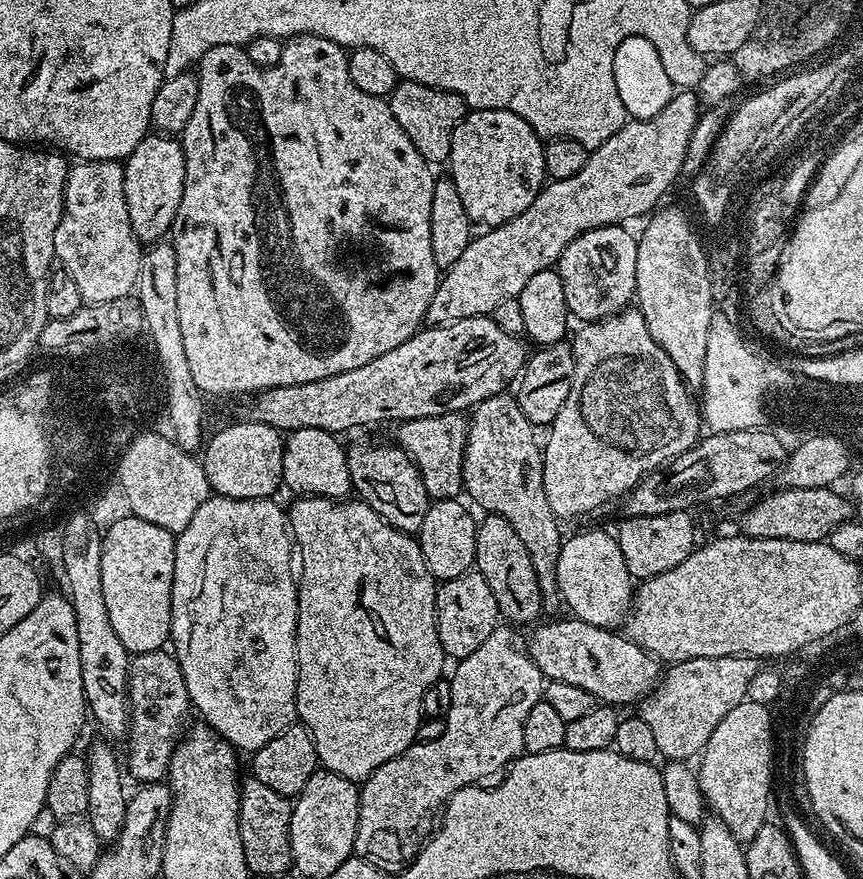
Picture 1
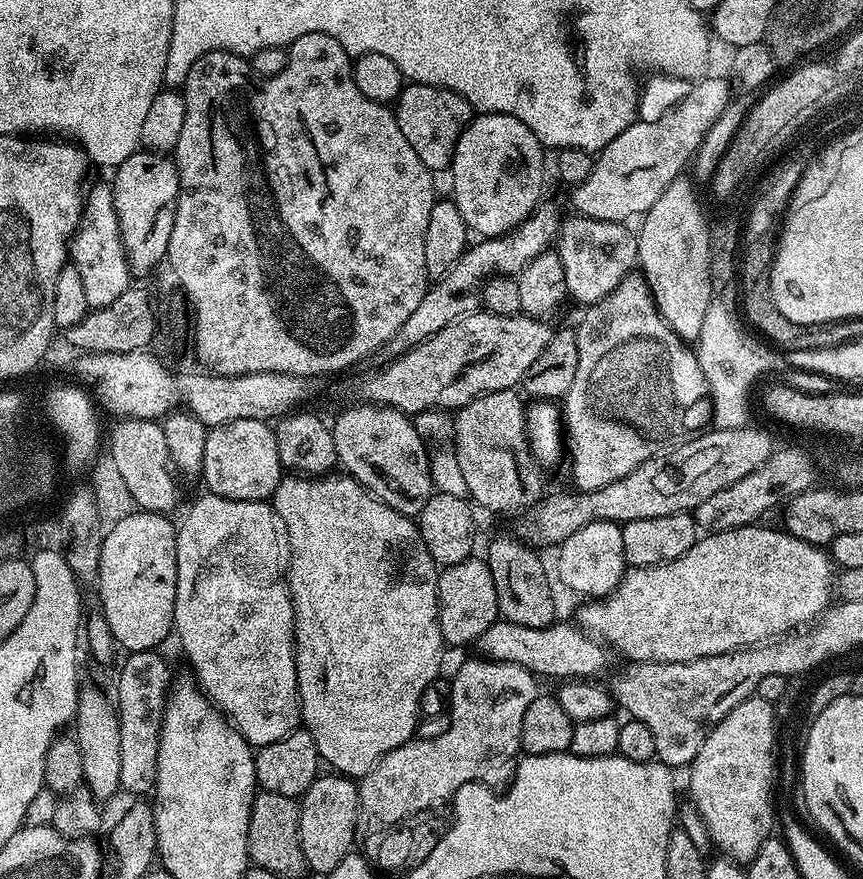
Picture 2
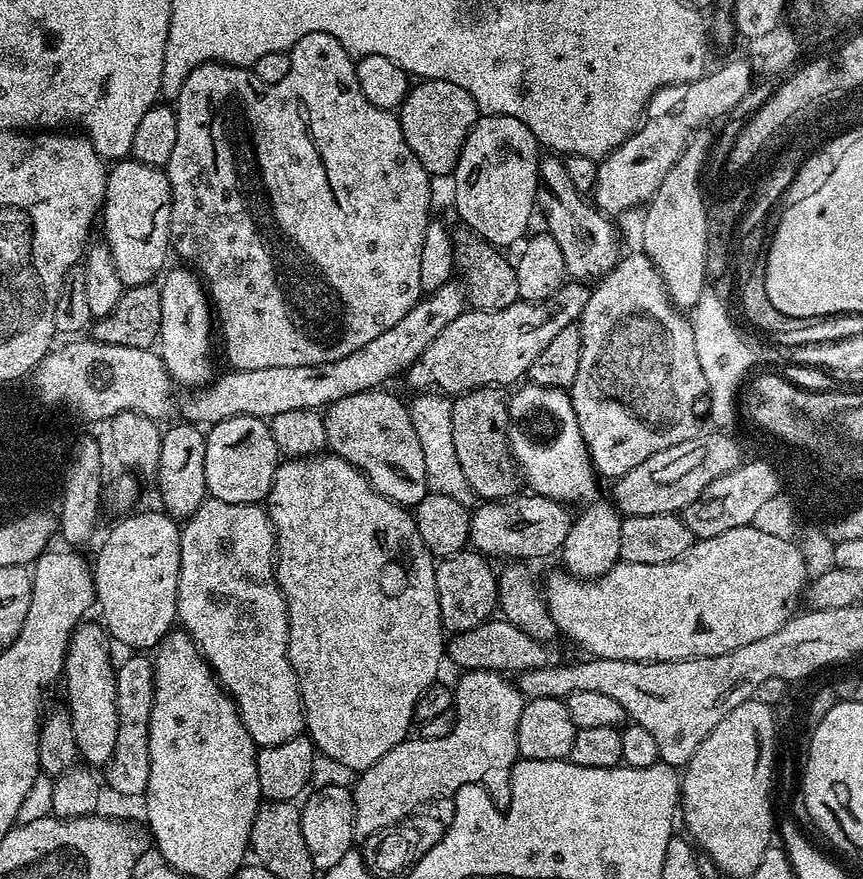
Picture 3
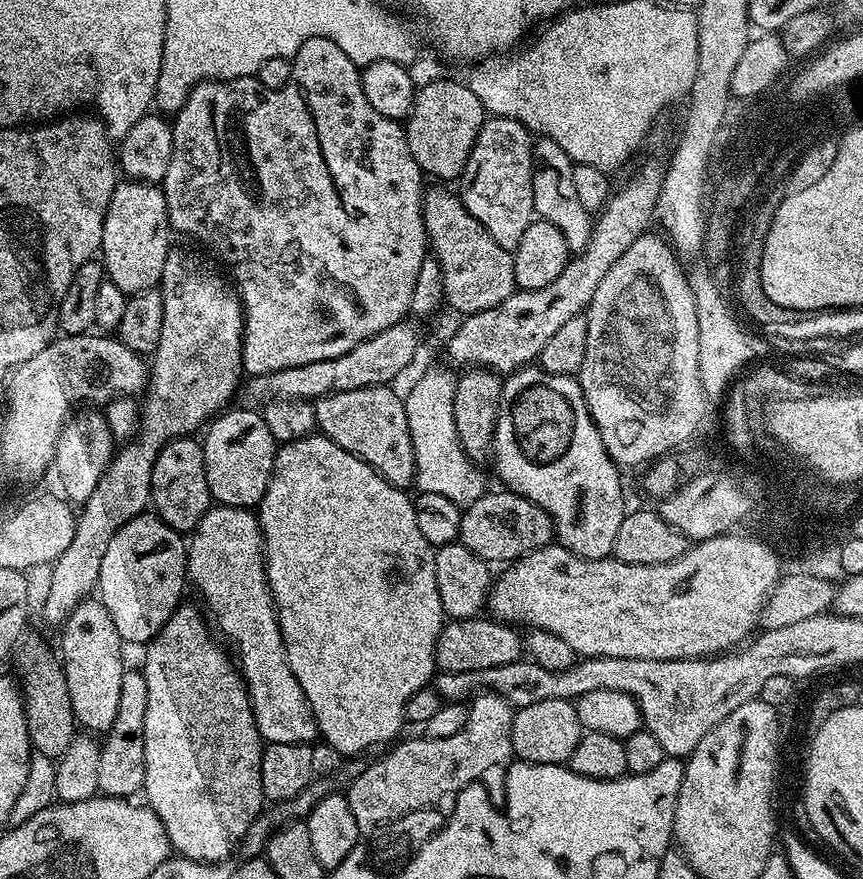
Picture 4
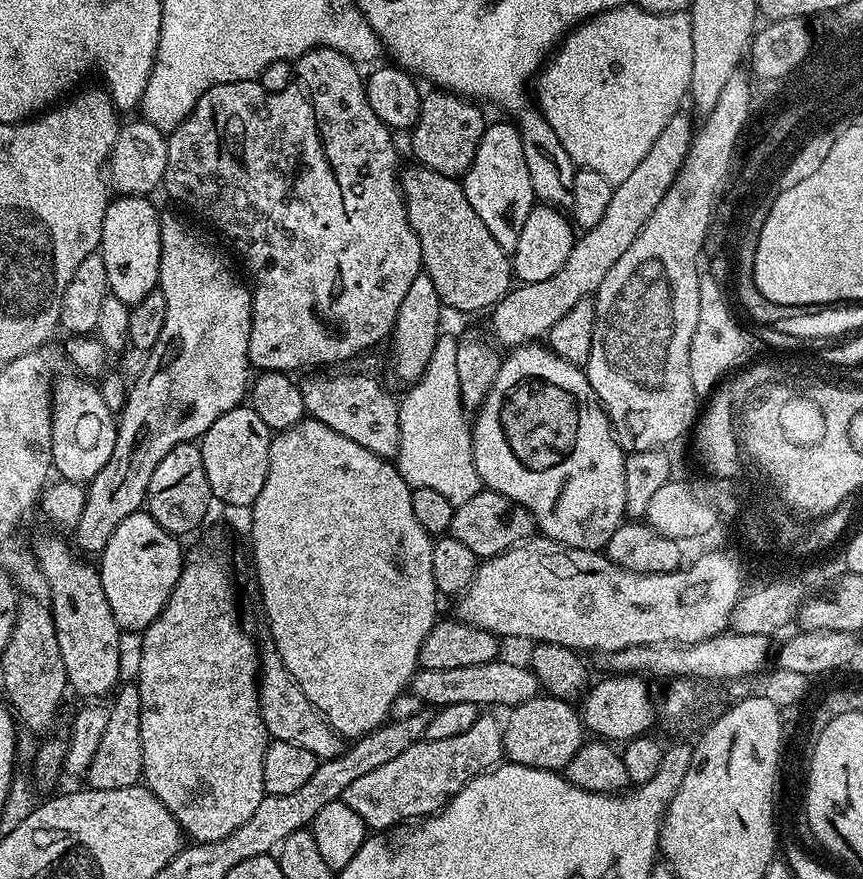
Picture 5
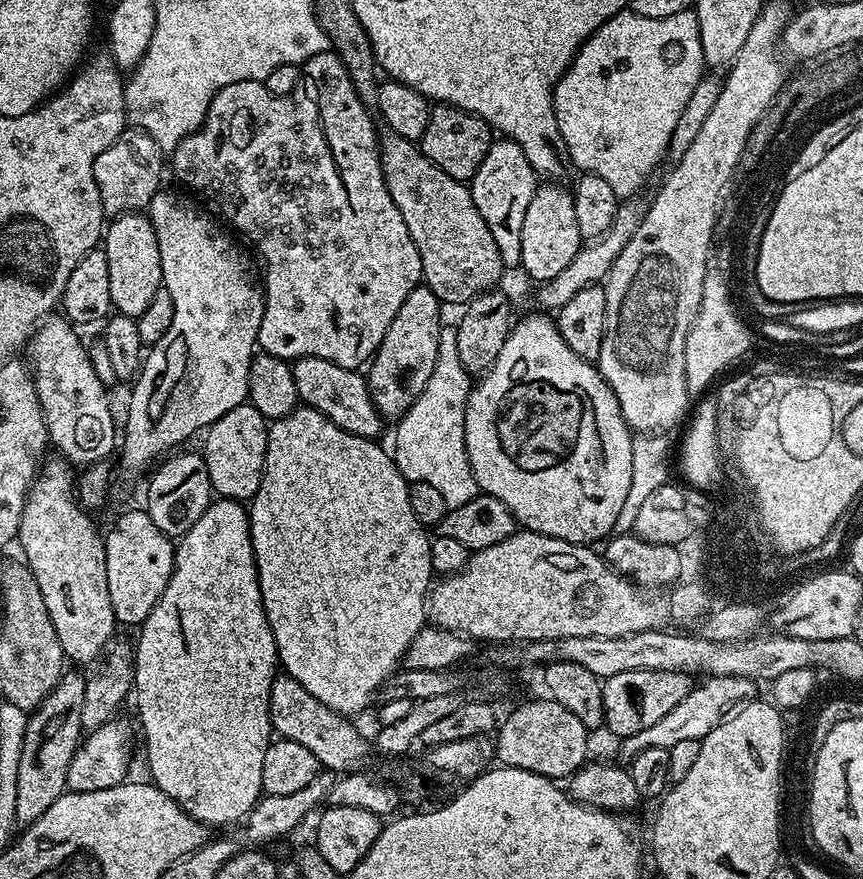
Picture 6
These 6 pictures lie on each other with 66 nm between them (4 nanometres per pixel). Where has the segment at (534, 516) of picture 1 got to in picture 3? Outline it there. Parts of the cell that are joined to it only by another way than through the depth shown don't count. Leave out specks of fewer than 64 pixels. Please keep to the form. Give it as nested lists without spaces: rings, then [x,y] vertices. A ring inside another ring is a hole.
[[[485,386],[472,392],[457,395],[452,403],[454,451],[458,456],[458,465],[462,466],[462,474],[469,482],[475,495],[481,501],[507,501],[517,495],[518,469],[512,455],[512,445],[508,435],[508,402],[510,396],[503,387]]]

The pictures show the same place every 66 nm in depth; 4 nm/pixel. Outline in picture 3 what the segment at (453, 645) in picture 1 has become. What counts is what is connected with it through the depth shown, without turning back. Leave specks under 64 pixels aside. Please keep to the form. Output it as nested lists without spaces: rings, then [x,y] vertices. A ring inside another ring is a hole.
[[[465,550],[445,556],[436,566],[436,589],[438,590],[438,610],[444,631],[448,634],[474,630],[486,622],[497,611],[496,595],[497,569],[492,569],[493,561],[487,555],[475,550]]]

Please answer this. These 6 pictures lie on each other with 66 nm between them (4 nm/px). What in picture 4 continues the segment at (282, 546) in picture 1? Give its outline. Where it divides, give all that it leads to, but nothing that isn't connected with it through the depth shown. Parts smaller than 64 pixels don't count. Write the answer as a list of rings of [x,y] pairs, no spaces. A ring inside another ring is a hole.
[[[212,506],[196,524],[186,547],[188,549],[187,579],[191,587],[193,584],[197,594],[204,599],[203,607],[206,612],[208,607],[207,615],[214,621],[215,631],[223,637],[226,644],[228,639],[227,647],[234,653],[240,674],[248,686],[248,697],[254,710],[254,722],[260,731],[261,740],[268,744],[311,745],[312,739],[315,741],[318,736],[316,719],[306,702],[306,694],[302,694],[302,686],[298,686],[298,678],[294,678],[286,662],[280,623],[276,617],[276,603],[272,601],[272,591],[268,585],[264,564],[264,536],[260,533],[257,513],[246,508]]]

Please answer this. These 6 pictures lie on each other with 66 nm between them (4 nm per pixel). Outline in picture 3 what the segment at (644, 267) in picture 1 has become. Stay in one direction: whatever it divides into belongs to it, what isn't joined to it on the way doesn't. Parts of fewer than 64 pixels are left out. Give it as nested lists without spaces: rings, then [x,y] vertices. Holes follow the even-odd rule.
[[[701,130],[693,136],[643,209],[644,225],[640,228],[640,240],[644,243],[642,251],[652,259],[668,297],[681,310],[690,310],[695,306],[693,300],[697,300],[703,275],[704,220],[696,178],[697,172],[710,160],[710,149],[714,144],[710,133]]]

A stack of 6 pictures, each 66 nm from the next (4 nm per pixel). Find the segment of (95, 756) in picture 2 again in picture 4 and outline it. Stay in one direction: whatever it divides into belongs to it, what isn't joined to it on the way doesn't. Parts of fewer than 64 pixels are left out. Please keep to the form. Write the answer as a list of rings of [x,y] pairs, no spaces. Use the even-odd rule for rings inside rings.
[[[85,598],[64,619],[59,632],[58,656],[64,665],[66,690],[70,690],[70,706],[74,710],[77,725],[85,733],[107,734],[118,714],[118,698],[122,694],[122,678],[126,671],[126,648],[118,630],[99,599]]]

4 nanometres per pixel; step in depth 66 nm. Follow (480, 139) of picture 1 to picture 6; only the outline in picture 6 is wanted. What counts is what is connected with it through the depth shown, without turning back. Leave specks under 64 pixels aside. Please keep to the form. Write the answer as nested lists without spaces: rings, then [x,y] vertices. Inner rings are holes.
[[[493,139],[486,158],[482,158],[482,166],[478,166],[470,182],[470,187],[474,206],[478,206],[478,214],[482,214],[490,235],[494,237],[505,269],[519,269],[522,258],[522,218],[526,218],[526,206],[530,206],[530,198],[534,198],[538,187],[538,177],[530,166],[530,158],[522,154],[522,146],[515,144],[512,139]]]

